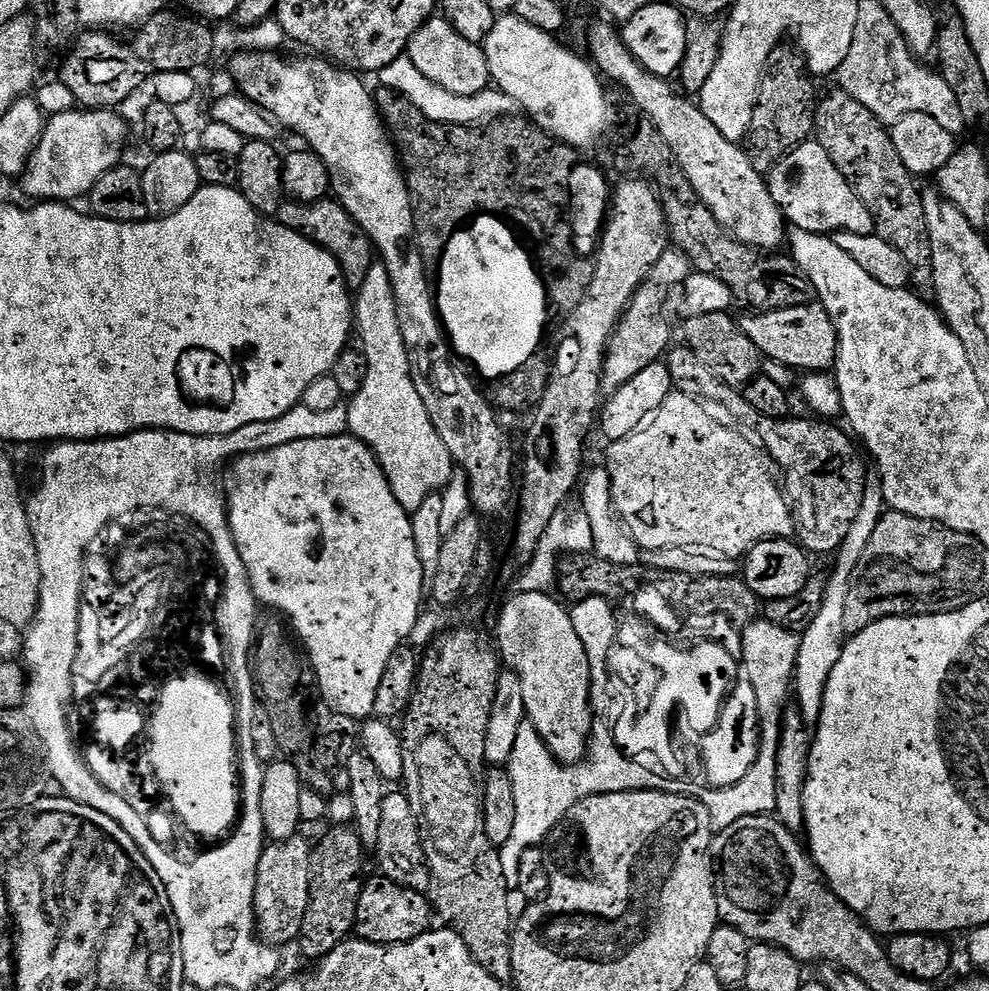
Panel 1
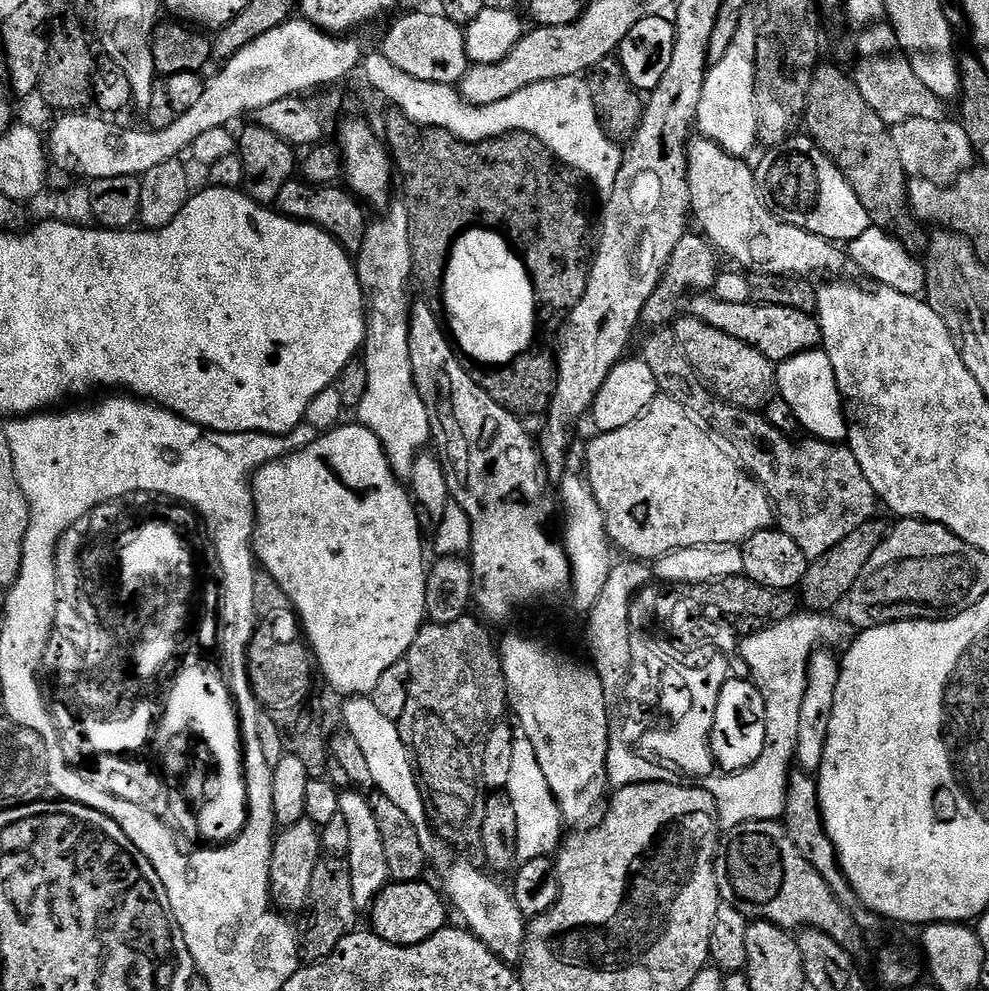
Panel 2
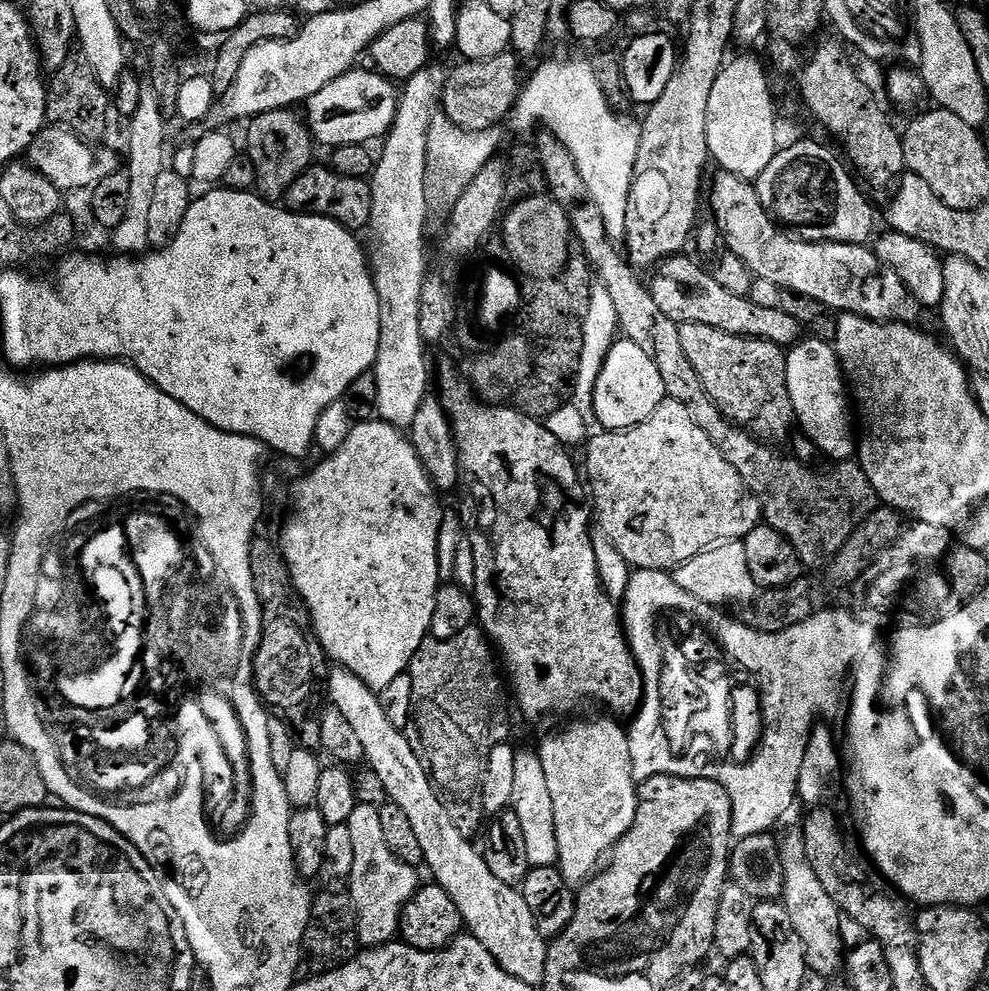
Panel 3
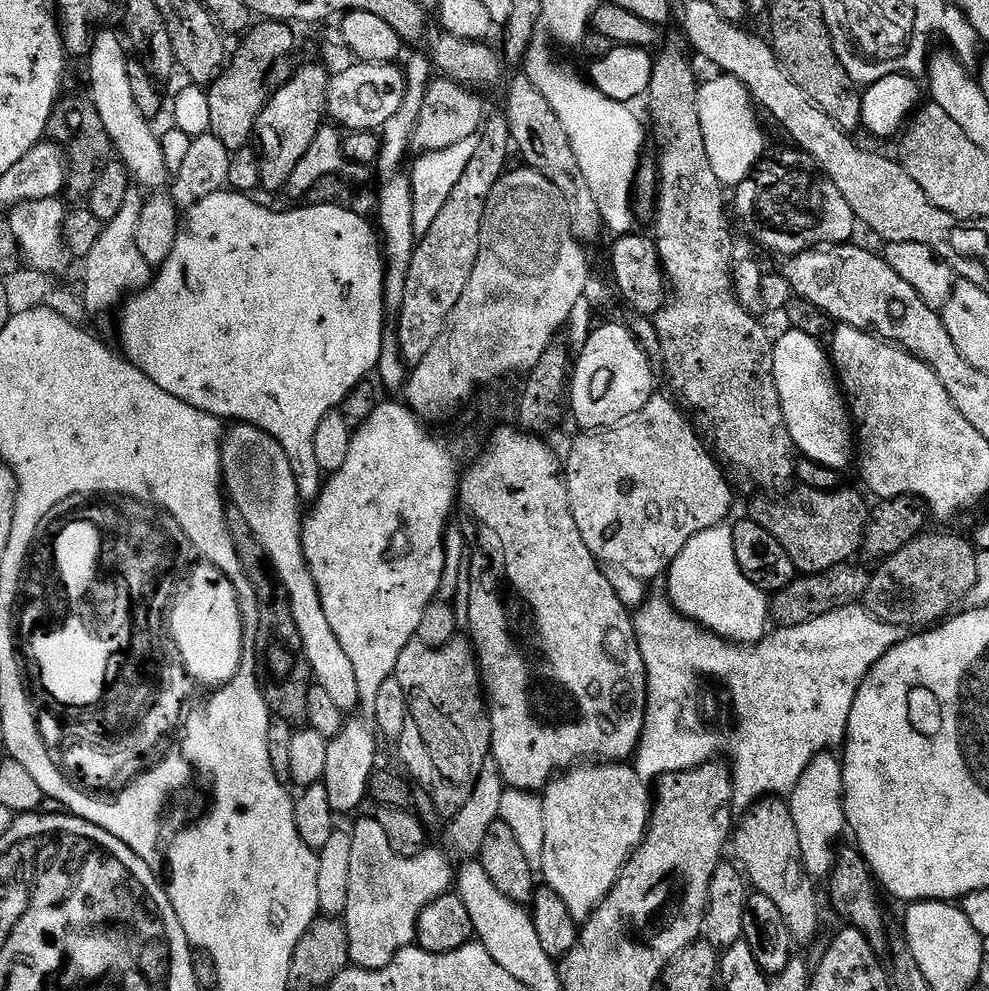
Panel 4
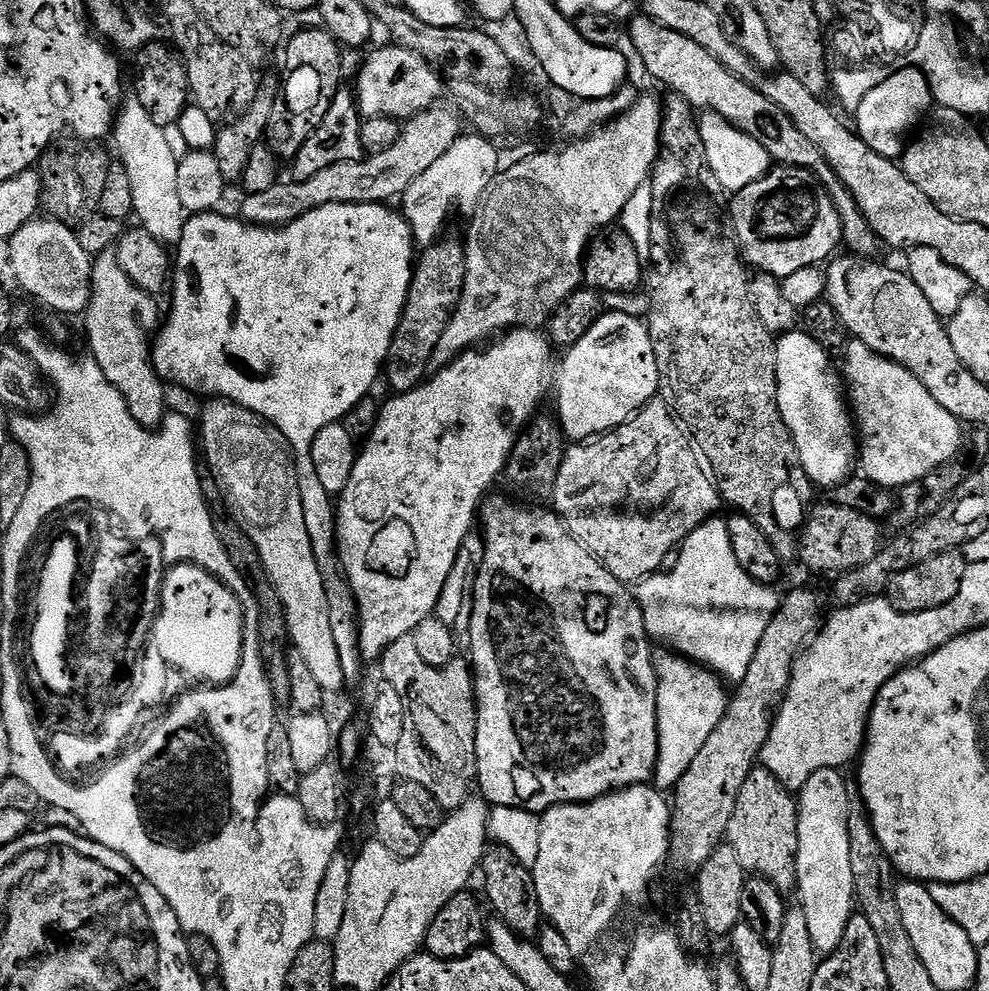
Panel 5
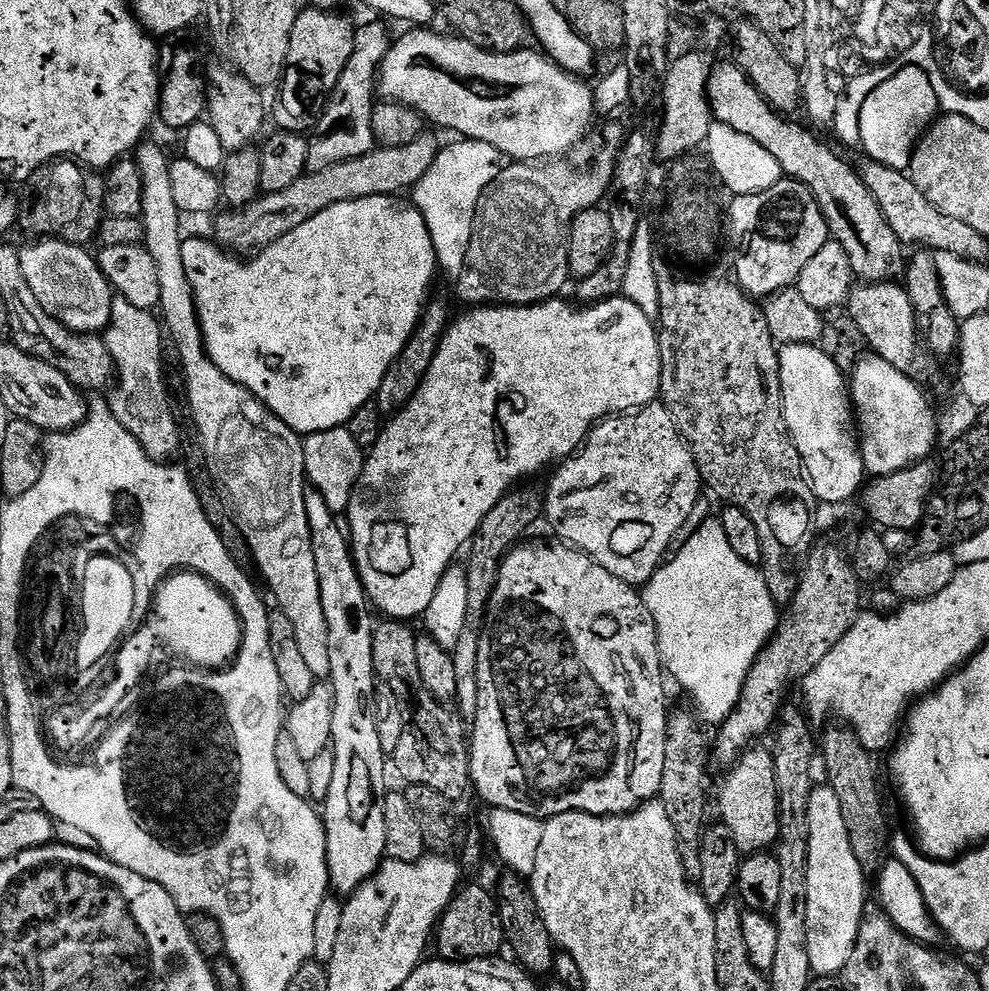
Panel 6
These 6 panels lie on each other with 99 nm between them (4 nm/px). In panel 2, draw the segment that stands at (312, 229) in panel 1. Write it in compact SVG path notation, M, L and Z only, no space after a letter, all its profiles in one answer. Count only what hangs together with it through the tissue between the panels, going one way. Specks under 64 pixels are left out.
M293 178L286 182L286 186L282 186L282 194L278 194L274 208L281 216L289 216L291 220L301 220L304 224L318 226L335 238L349 254L362 250L370 216L364 213L365 205L357 200L347 187L319 188L316 184L308 184L303 178Z

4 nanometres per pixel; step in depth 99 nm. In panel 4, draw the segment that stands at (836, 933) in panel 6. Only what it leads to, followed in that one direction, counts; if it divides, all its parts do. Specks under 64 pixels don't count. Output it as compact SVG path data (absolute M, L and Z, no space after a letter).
M828 750L815 756L810 766L806 766L806 774L798 778L798 786L787 801L788 809L794 814L794 826L798 826L798 842L802 846L804 868L813 878L824 878L831 873L832 866L836 863L836 839L846 832L844 766L837 757L835 760L832 756L835 755Z

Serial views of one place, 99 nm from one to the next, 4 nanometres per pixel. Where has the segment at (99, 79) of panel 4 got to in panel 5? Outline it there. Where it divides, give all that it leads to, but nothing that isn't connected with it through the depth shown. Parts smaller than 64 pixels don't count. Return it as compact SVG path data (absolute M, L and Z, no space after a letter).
M134 98L121 103L116 113L114 137L116 136L116 152L118 163L126 166L126 175L130 178L134 206L132 211L139 227L144 228L158 242L166 246L179 244L184 229L186 213L178 195L178 152L172 149L168 141L169 133L158 127L150 119L150 114Z

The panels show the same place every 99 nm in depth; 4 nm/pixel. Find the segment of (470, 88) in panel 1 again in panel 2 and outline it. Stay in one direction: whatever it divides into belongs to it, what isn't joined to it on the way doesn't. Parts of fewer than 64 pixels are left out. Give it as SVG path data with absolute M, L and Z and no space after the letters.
M412 10L392 24L384 36L382 51L394 66L422 82L459 85L470 67L464 41L465 29L439 11Z

